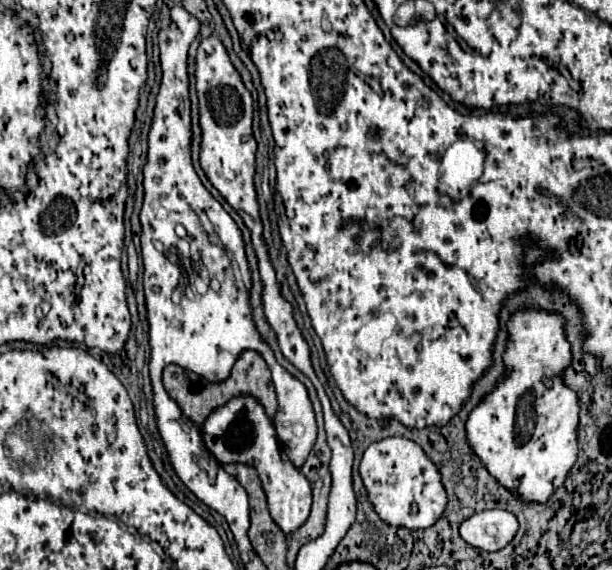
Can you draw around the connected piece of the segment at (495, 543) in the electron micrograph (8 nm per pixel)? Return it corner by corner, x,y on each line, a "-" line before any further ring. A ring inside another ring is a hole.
485,510
467,518
461,524
459,534
465,542
469,542
475,548
481,548
485,552
497,552
513,540
517,530
517,518
511,512

